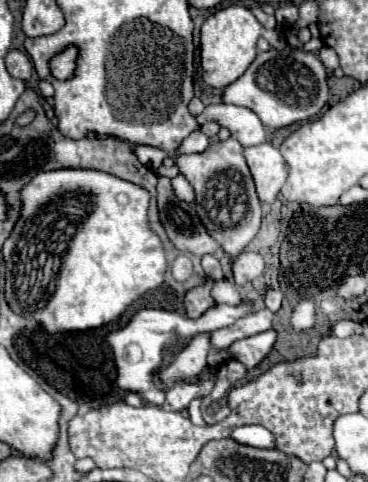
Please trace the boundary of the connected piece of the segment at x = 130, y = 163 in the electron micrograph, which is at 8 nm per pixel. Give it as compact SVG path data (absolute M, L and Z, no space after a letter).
M85 138L85 144L83 144L83 148L81 148L81 168L93 168L93 170L103 170L103 172L111 172L111 174L115 174L115 176L119 176L119 178L123 178L123 180L129 180L129 182L133 182L133 184L139 184L139 186L143 186L143 188L147 188L149 192L151 192L151 206L149 206L149 224L151 224L151 228L159 234L159 238L163 240L163 244L165 244L165 250L167 250L167 260L169 260L169 264L175 260L175 256L179 254L179 250L171 244L171 240L167 238L167 234L165 234L165 228L163 228L163 224L161 224L161 220L159 220L159 210L157 210L157 200L155 200L155 196L157 196L157 192L155 192L155 186L157 186L157 176L155 176L155 172L153 170L149 170L147 166L143 166L141 162L137 162L137 156L133 154L133 148L131 148L131 144L129 142L125 142L125 140L119 140L119 138L93 138L93 140L89 140L89 138Z

